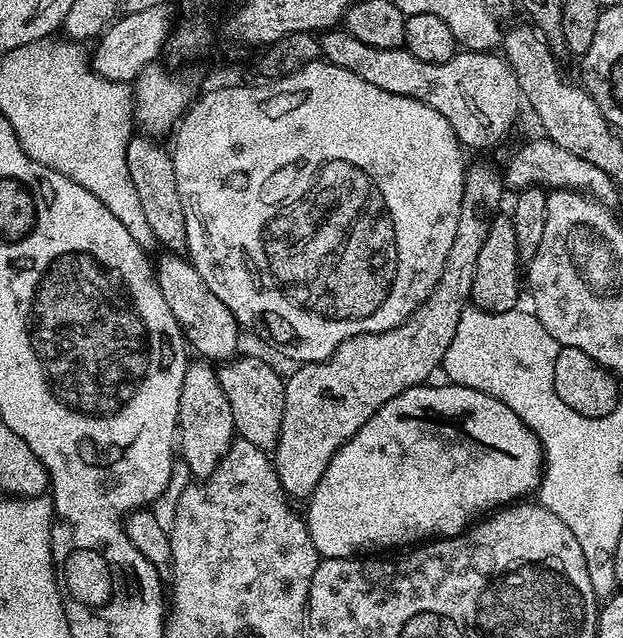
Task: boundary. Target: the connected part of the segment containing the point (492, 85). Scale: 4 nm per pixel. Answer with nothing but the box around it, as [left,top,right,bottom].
[319,27,523,149]

